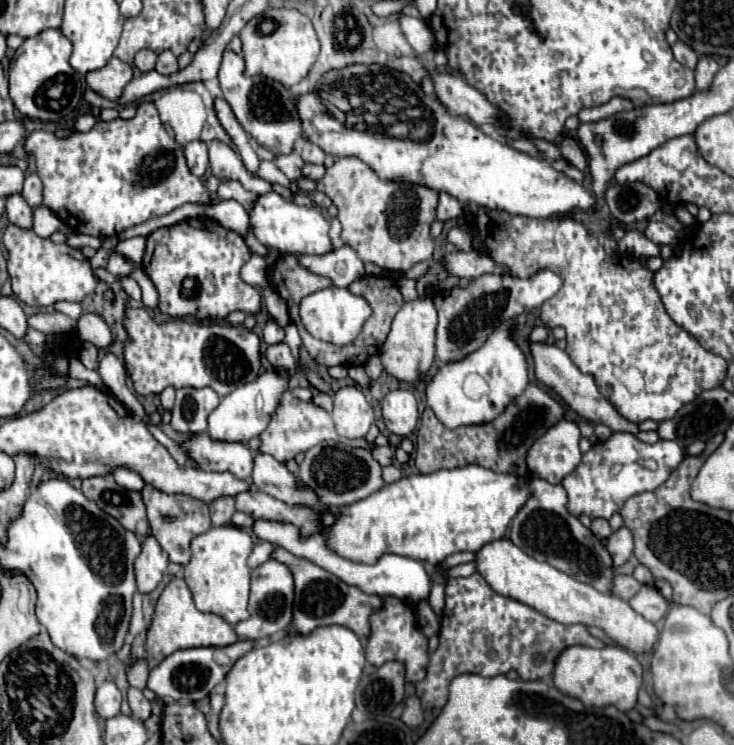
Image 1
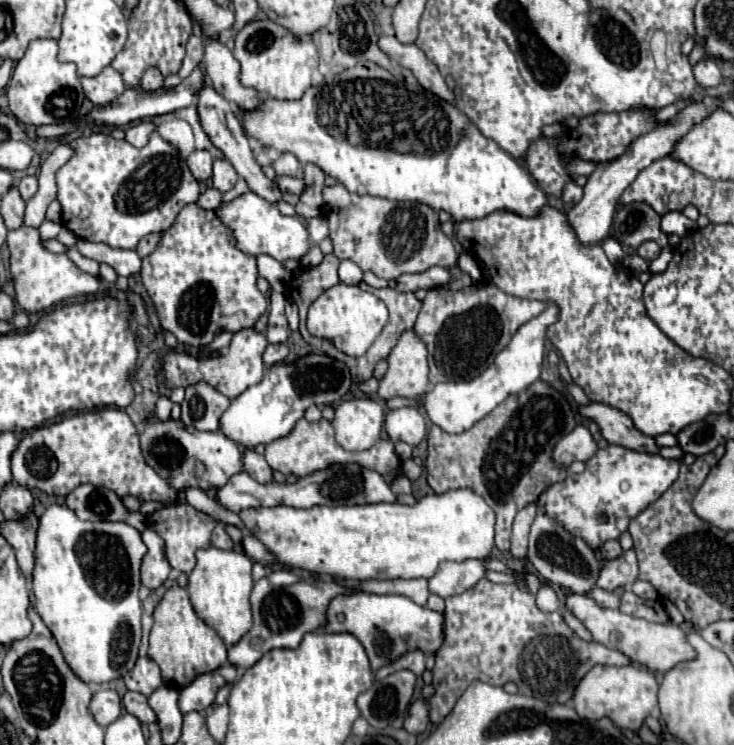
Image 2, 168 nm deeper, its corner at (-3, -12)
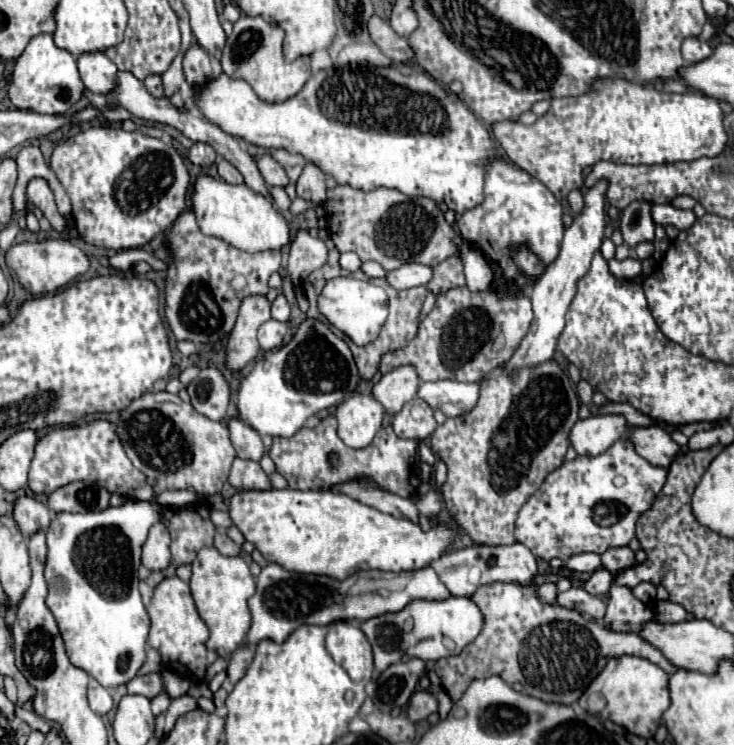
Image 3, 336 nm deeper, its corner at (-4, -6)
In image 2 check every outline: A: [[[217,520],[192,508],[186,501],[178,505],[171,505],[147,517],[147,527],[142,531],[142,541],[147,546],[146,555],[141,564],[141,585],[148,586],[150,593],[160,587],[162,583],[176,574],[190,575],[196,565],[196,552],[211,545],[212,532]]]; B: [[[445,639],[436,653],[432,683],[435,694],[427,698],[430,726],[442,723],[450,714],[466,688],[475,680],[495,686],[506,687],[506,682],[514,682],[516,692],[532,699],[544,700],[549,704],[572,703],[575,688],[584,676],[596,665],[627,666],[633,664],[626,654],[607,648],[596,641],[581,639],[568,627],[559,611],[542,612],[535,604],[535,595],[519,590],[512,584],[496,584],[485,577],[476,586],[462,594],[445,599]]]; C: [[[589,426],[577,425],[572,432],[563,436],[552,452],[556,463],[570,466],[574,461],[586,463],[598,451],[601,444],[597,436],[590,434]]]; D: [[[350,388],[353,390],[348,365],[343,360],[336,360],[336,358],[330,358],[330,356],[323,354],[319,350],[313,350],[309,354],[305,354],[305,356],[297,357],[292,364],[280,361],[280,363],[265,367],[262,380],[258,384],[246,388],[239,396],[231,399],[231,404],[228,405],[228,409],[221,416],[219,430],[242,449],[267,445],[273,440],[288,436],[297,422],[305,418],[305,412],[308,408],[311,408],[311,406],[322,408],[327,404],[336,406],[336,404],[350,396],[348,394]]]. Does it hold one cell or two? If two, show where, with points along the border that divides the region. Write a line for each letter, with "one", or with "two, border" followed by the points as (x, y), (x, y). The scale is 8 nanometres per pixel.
A: two, border (148, 525), (163, 540), (165, 558), (173, 571)
B: one
C: one
D: one

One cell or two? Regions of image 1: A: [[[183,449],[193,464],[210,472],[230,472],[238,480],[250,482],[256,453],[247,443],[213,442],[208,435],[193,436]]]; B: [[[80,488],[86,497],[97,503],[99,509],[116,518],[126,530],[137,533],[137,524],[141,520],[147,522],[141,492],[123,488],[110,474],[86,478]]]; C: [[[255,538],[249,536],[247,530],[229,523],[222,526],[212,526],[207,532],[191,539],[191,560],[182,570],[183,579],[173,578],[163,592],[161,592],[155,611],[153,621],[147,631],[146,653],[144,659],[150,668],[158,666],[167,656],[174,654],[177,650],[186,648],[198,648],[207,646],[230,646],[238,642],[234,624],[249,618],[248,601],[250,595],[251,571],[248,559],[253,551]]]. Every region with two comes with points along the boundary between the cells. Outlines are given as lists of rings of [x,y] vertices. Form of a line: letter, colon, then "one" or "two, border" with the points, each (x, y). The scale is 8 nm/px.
A: one
B: one
C: two, border (183, 578), (194, 605), (198, 609), (216, 613), (233, 625)

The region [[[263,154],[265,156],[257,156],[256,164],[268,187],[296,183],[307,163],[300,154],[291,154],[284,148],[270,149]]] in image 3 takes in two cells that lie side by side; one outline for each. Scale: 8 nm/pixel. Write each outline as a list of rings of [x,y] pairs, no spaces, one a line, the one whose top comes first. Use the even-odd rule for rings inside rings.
[[[284,148],[270,149],[268,152],[284,168],[287,177],[290,178],[290,182],[296,183],[299,175],[302,174],[307,160],[300,154],[287,152]]]
[[[268,151],[263,152],[263,154],[265,156],[260,154],[257,156],[256,164],[263,180],[266,182],[266,186],[286,187],[290,178],[287,177],[284,168],[274,160]]]

